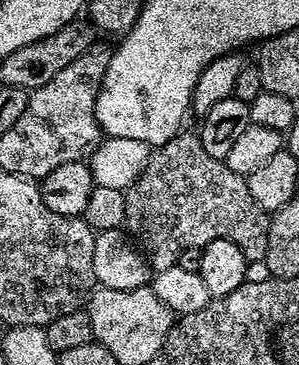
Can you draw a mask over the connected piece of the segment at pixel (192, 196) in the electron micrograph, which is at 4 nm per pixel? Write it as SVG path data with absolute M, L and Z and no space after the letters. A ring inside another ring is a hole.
M182 130L166 144L160 145L150 155L141 177L124 193L124 225L136 240L154 273L167 270L172 264L176 264L183 250L203 249L216 240L235 242L235 246L243 250L246 261L264 260L267 254L270 213L261 209L255 198L251 198L251 190L247 190L244 176L229 169L224 160L211 158L211 154L203 150L200 135L193 133L192 136L188 130Z

